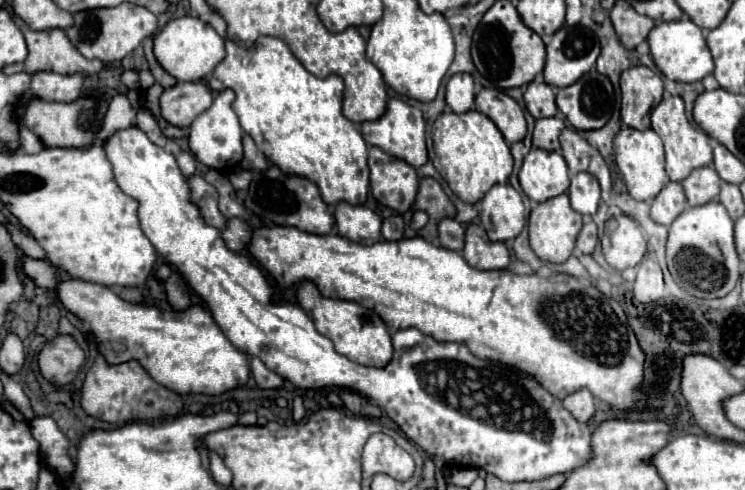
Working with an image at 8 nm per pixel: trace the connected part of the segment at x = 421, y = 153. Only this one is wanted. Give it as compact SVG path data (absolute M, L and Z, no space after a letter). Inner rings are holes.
M390 99L386 113L376 121L366 121L360 125L362 137L368 145L376 145L384 149L392 157L400 157L402 161L408 161L414 169L426 165L428 151L426 151L426 135L424 135L424 119L422 111L404 103L402 99Z

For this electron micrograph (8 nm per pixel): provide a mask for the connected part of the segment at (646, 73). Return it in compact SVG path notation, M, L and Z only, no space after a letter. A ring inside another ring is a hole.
M644 65L630 67L620 75L622 89L622 121L638 131L650 127L648 115L663 97L664 84L660 74ZM648 121L648 123L646 123Z

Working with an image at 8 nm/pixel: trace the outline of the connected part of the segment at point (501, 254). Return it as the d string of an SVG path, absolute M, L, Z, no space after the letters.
M476 223L466 227L462 257L476 269L506 269L510 263L510 253L506 245L490 241L484 229Z

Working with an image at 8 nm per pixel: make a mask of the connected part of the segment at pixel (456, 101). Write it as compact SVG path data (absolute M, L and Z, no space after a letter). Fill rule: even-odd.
M456 73L446 85L446 103L454 113L466 113L474 105L474 81L468 73Z

